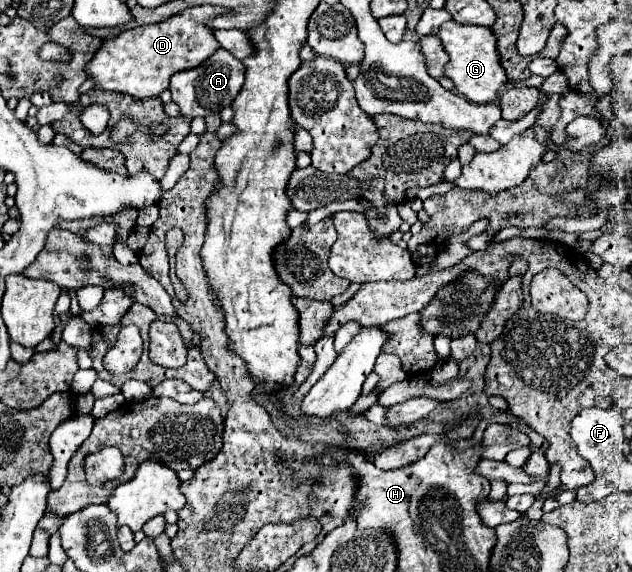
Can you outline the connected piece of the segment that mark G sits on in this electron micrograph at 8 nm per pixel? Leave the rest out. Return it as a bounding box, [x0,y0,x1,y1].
[439,21,507,103]

